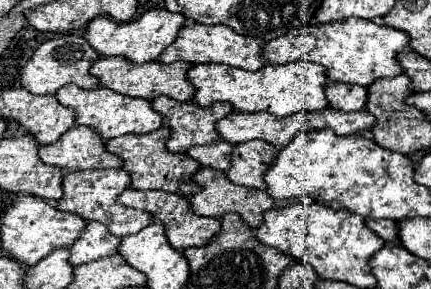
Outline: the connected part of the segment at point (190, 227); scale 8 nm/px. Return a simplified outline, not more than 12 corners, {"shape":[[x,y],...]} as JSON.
{"shape":[[127,188],[125,206],[151,212],[177,250],[219,234],[219,218],[199,216],[181,194]]}

